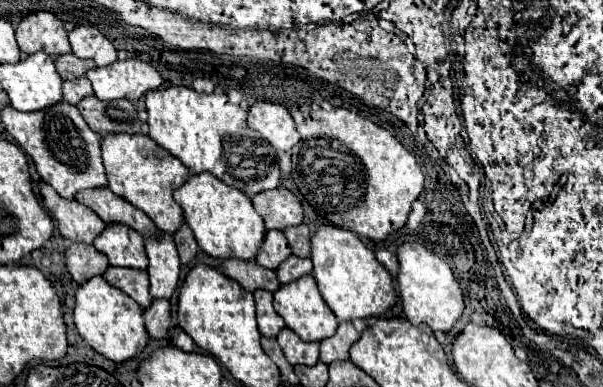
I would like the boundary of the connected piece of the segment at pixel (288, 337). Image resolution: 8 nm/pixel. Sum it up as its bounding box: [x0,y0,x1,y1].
[277,326,319,366]

